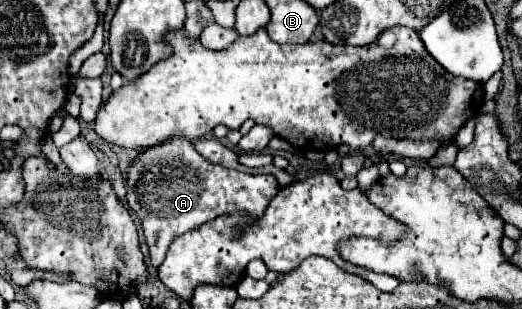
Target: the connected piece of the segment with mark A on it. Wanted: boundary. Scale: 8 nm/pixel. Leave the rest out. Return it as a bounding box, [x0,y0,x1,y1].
[126,137,278,267]

